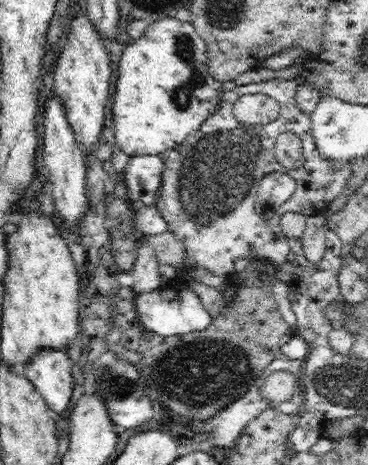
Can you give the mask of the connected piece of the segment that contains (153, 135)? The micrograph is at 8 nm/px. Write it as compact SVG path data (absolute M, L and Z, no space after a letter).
M175 17L149 23L146 31L125 47L118 66L113 103L113 135L117 148L128 154L160 155L182 143L218 109L223 96L222 84L212 77L207 66L207 45L195 27Z

